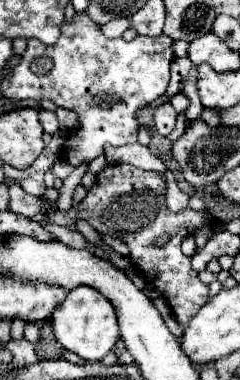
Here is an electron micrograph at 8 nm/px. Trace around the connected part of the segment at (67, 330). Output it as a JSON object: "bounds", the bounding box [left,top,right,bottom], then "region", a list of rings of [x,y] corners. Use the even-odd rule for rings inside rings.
{"bounds":[50,286,120,362],"region":[[[78,286],[78,288],[70,290],[68,296],[64,298],[64,302],[52,312],[50,324],[52,324],[54,338],[66,350],[78,354],[80,358],[84,358],[88,362],[102,360],[112,350],[116,340],[120,338],[114,306],[110,304],[110,300],[106,300],[106,296],[102,296],[98,290],[94,290],[90,286]]]}

